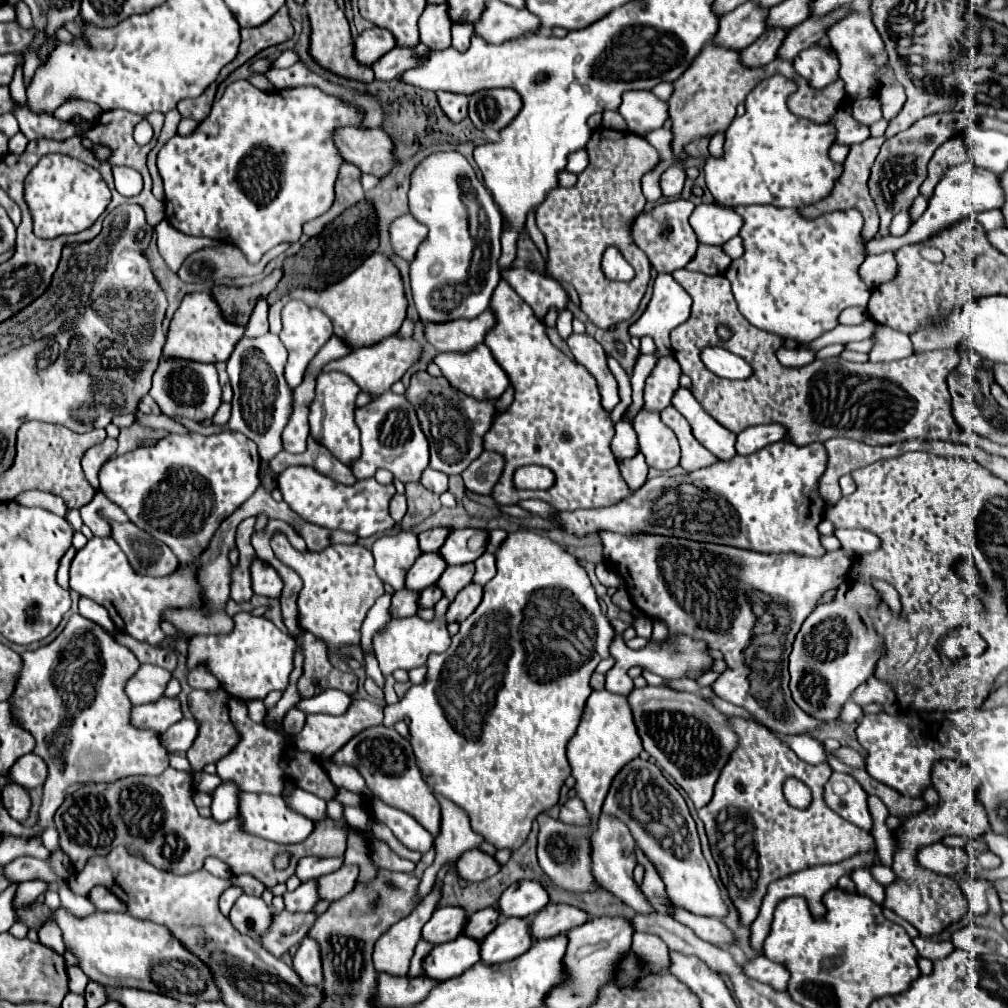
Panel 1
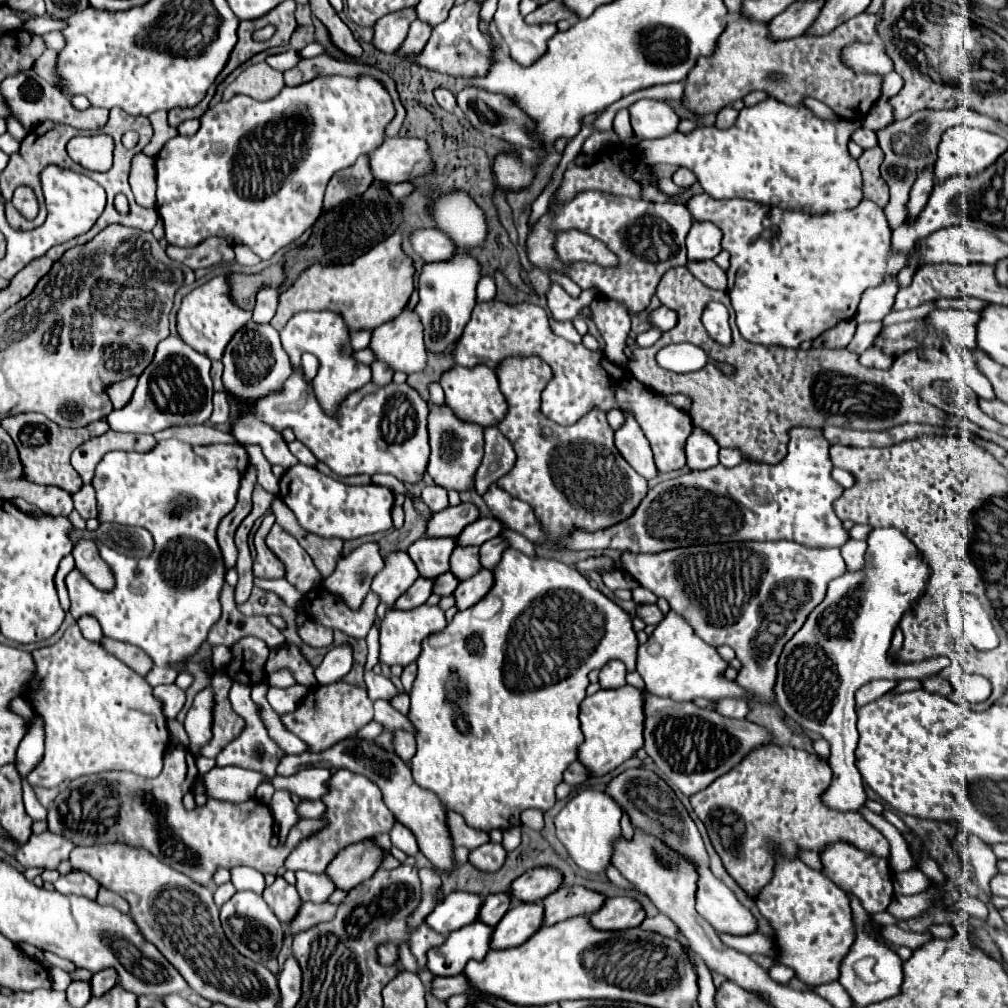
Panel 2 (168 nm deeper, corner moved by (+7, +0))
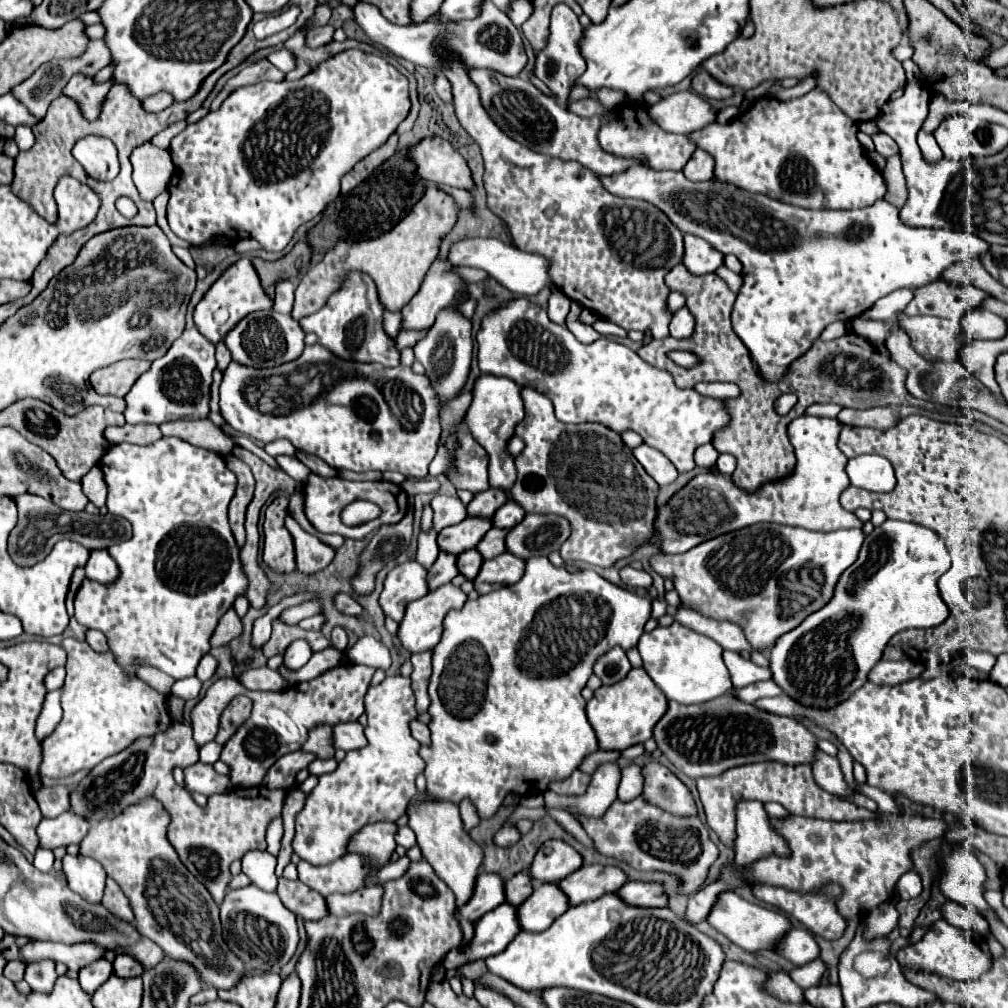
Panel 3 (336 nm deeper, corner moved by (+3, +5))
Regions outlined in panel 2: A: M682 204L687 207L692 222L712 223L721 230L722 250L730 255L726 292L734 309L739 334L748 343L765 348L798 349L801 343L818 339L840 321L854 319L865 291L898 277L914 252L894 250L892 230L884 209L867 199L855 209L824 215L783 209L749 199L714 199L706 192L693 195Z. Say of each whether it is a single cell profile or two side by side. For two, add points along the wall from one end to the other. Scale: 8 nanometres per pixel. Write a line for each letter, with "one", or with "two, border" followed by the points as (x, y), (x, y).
A: one

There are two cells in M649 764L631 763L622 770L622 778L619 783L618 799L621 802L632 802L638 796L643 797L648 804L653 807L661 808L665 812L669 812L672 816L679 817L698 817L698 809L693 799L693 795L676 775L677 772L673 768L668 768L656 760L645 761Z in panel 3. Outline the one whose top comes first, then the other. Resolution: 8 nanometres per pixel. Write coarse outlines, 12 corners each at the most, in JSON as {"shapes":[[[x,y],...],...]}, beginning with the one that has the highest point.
{"shapes":[[[656,760],[641,764],[643,797],[672,816],[698,817],[693,795]],[[631,763],[622,770],[618,789],[621,802],[641,795],[644,784],[641,764]]]}

